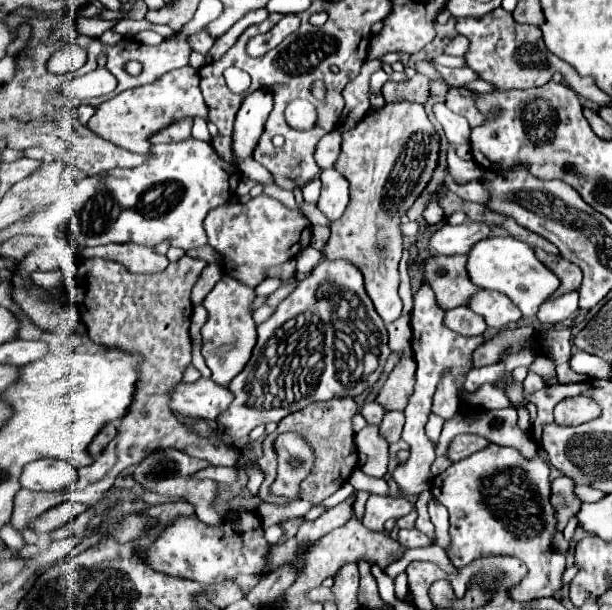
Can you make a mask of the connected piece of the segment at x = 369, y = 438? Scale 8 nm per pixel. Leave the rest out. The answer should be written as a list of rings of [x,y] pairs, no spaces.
[[[365,426],[355,434],[357,452],[367,456],[367,462],[361,470],[369,476],[383,478],[387,472],[387,458],[389,458],[389,444],[379,436],[379,426]]]

